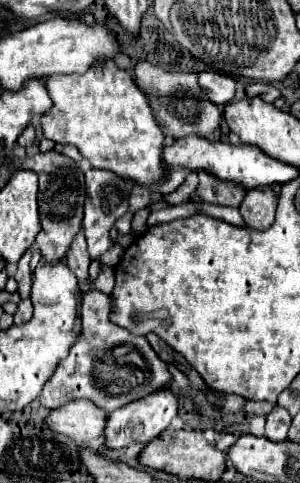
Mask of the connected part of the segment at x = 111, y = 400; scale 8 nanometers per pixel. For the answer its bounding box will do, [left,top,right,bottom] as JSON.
[40,291,172,411]

